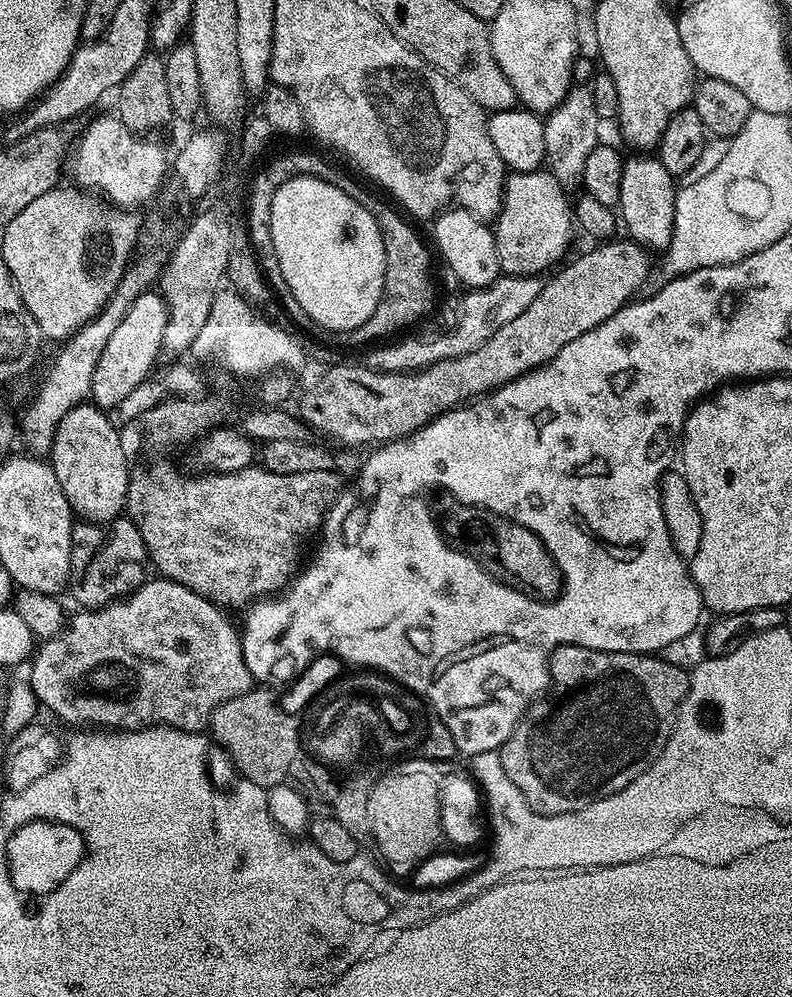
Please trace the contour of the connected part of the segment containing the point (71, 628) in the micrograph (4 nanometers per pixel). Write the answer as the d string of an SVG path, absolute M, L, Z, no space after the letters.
M145 579L144 583L133 590L129 596L125 596L122 600L113 600L105 608L77 611L77 616L73 620L71 617L57 636L43 641L35 649L30 660L30 665L32 664L32 677L30 677L32 693L36 695L37 701L43 707L45 704L58 719L65 720L68 724L80 724L76 726L91 726L96 730L137 732L139 728L159 726L162 728L177 728L183 732L203 733L211 725L212 715L218 706L222 706L224 702L230 702L230 698L238 698L242 694L252 691L254 681L250 670L246 666L246 658L240 645L241 633L238 631L237 625L235 628L223 616L225 613L217 605L204 596L200 596L194 590L190 590L173 580L155 579Z

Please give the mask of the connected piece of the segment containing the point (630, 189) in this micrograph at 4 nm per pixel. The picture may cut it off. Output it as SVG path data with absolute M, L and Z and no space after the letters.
M629 155L622 166L622 194L618 205L619 219L623 227L624 224L628 227L627 235L643 248L667 249L674 230L677 191L677 181L655 155Z

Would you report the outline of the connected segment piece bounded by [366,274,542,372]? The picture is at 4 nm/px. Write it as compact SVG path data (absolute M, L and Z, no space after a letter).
M501 275L490 286L485 288L474 288L465 291L464 301L460 304L460 313L456 316L456 325L449 330L445 336L436 336L433 340L404 340L401 344L388 344L376 346L371 349L367 367L375 368L378 372L418 372L421 368L428 368L434 362L442 362L450 358L458 358L462 354L470 354L482 346L506 322L511 322L513 318L518 318L518 314L523 314L526 306L538 298L542 280L540 276L505 276Z

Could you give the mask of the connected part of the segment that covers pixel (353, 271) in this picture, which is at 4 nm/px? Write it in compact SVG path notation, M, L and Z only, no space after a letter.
M296 176L278 186L270 202L266 227L272 239L272 253L276 255L286 286L290 286L290 294L298 306L306 310L317 329L325 328L328 334L349 332L362 326L362 322L374 314L384 296L386 250L380 227L370 210L354 202L350 194L338 190L338 186L329 181L316 176Z

